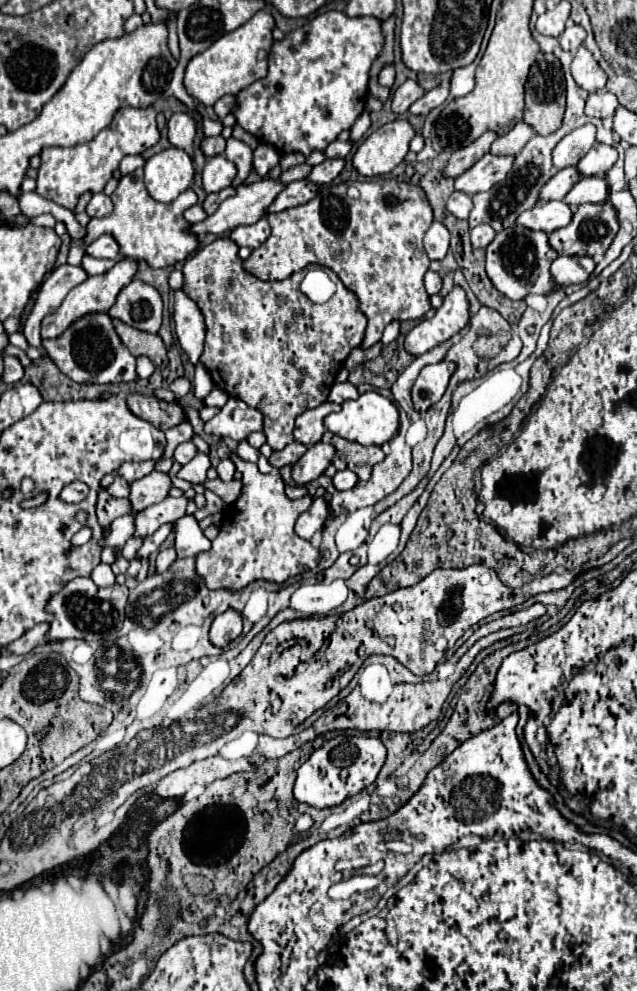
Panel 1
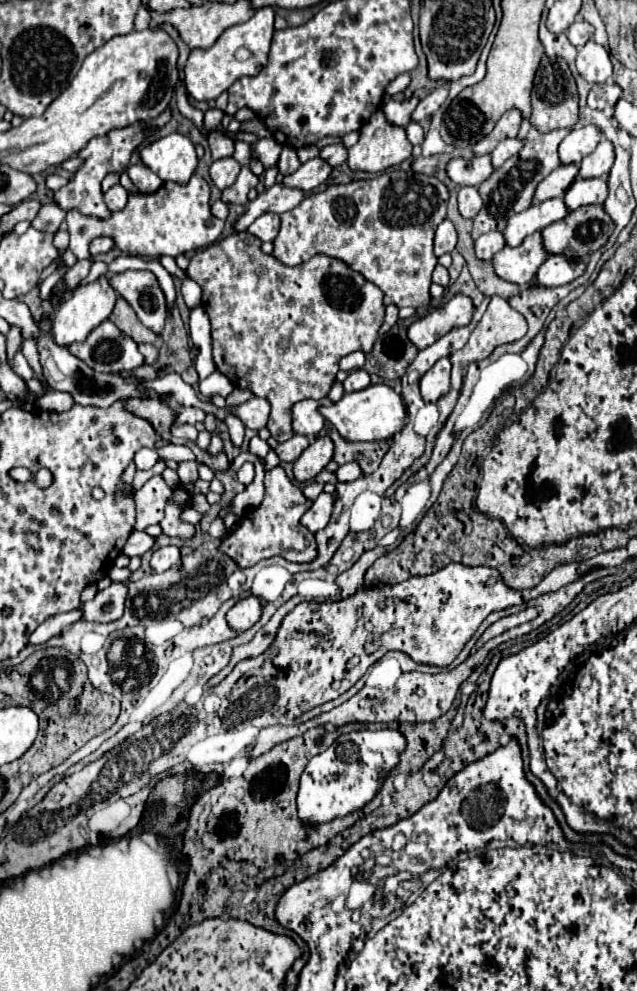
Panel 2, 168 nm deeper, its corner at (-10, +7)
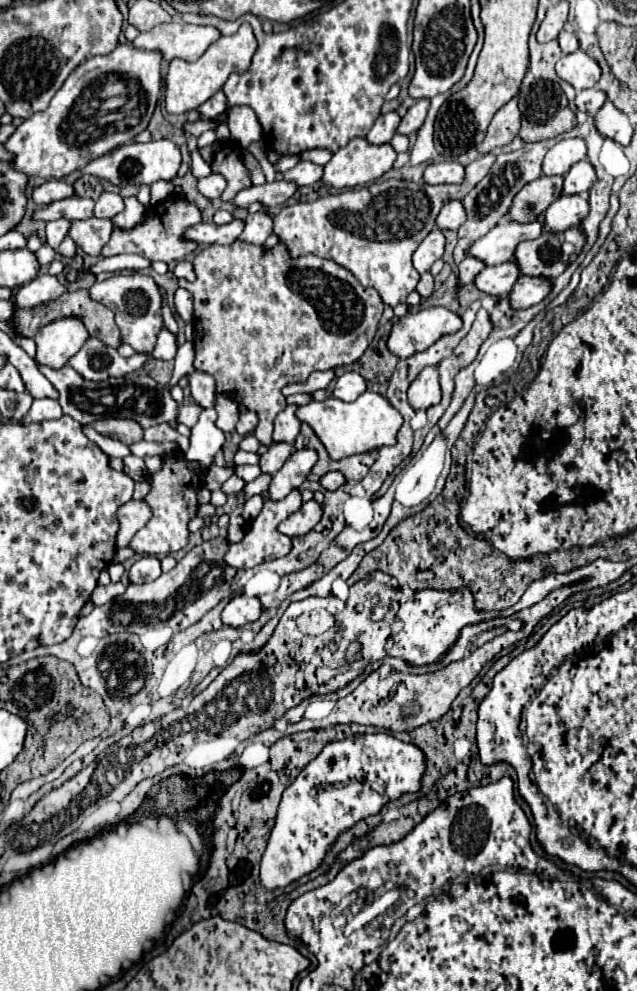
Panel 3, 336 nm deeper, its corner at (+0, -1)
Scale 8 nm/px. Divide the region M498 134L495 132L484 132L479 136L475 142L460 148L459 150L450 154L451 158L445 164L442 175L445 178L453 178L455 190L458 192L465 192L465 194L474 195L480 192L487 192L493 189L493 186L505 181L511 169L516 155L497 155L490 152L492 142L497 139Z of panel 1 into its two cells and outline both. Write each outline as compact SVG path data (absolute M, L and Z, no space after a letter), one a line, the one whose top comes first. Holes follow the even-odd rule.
M484 132L482 136L479 136L475 142L460 148L459 150L450 154L451 158L445 164L442 175L445 178L453 178L464 174L466 170L469 170L474 163L478 162L478 159L482 158L482 155L487 154L490 151L492 142L497 139L498 134L495 132Z
M487 152L469 170L454 179L455 190L474 195L493 189L493 186L505 181L513 169L515 157L516 155L497 155Z

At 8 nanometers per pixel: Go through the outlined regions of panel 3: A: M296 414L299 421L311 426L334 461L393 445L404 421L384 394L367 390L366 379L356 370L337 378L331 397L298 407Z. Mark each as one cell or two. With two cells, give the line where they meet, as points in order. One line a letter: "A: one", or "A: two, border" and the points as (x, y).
A: two, border (366, 390), (349, 401), (331, 396)

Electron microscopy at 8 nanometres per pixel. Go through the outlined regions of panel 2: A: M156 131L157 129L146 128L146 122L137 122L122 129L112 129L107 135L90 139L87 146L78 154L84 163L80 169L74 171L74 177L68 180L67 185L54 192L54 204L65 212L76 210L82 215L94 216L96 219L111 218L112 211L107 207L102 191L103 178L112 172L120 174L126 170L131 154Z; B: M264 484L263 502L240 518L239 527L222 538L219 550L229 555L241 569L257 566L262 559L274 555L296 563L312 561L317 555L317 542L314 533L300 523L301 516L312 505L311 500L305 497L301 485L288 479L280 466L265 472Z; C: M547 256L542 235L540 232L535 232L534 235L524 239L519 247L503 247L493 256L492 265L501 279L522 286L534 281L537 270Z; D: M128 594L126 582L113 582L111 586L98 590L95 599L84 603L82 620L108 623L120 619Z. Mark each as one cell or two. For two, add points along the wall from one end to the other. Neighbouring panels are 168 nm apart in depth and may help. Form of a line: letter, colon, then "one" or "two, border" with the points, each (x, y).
A: one
B: one
C: one
D: one

